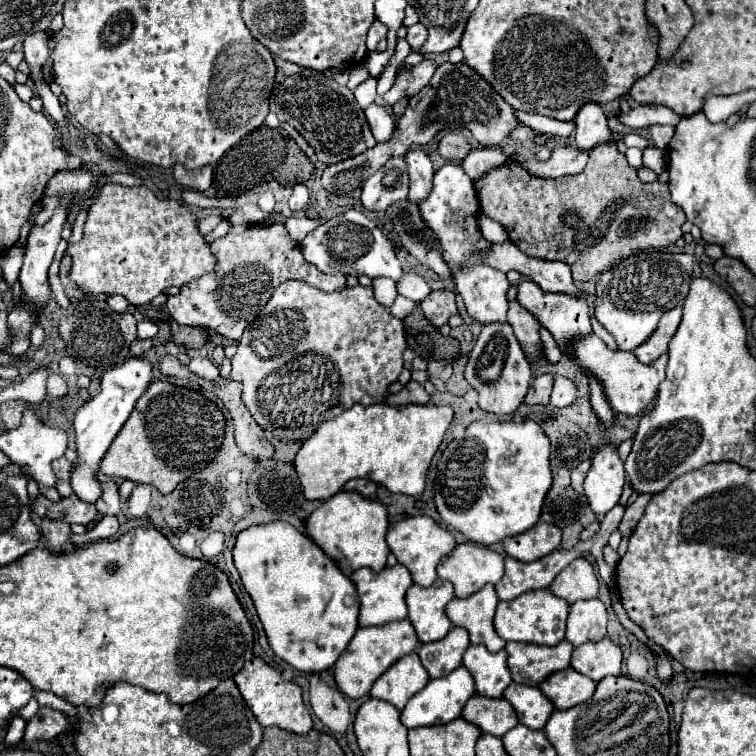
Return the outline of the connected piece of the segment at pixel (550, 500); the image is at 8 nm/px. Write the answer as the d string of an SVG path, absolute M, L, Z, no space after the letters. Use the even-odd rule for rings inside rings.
M560 468L554 474L554 484L546 494L540 520L550 522L558 528L566 528L578 522L578 518L584 514L586 508L588 508L586 496L578 494L570 486L570 470Z

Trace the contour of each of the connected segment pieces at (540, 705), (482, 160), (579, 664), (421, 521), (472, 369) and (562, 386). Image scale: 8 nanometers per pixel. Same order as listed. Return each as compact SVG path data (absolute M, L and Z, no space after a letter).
M512 682L504 690L504 698L516 710L520 724L534 730L542 730L550 714L554 712L554 704L540 692L538 686L524 686Z
M480 148L480 150L472 150L462 162L460 166L464 168L464 172L470 178L480 178L484 176L490 168L496 168L500 164L504 164L508 158L502 154L500 148Z
M604 638L600 642L588 642L574 648L570 666L598 682L608 674L620 674L622 650L610 638Z
M414 516L414 518L406 518L406 520L396 522L394 526L388 528L386 542L388 542L390 550L394 552L394 556L398 558L398 562L404 564L410 570L414 584L424 586L424 588L434 584L434 580L436 580L436 564L442 558L446 558L456 546L454 536L446 528L436 524L430 516Z
M484 324L468 356L464 378L478 392L478 406L492 414L512 414L524 402L532 372L510 324Z
M554 374L554 390L552 390L552 396L550 396L550 404L558 406L558 408L564 408L564 406L572 404L574 400L576 400L574 382L560 376L560 374Z

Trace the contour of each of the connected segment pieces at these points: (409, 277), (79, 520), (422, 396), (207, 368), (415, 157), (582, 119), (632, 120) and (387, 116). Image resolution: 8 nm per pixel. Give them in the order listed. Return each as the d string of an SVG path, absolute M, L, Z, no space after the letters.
M404 272L404 276L400 278L400 284L396 284L398 294L414 300L414 302L422 302L428 294L430 294L430 286L424 282L422 276L414 274L414 272Z
M42 494L36 498L36 504L34 504L34 510L38 516L48 516L52 520L60 520L60 522L76 522L76 524L90 524L96 516L98 516L98 510L94 504L88 504L88 502L82 502L80 498L76 498L76 494L68 496L68 498L62 498L60 502L50 502L48 498L44 498Z
M410 380L398 394L390 396L390 404L428 404L430 396L422 384Z
M192 358L190 364L188 364L188 368L190 368L194 374L200 374L200 376L204 376L204 378L208 378L208 380L216 380L216 378L220 376L218 368L216 368L208 358Z
M420 148L408 150L404 160L406 160L406 166L408 166L408 176L410 176L408 198L412 202L422 202L432 190L432 174L434 174L432 162L430 162L428 154Z
M596 102L584 104L578 110L574 122L576 122L576 144L578 144L578 148L592 150L596 144L612 142L608 120L606 120L600 104L596 104Z
M636 106L628 110L628 114L618 114L618 122L628 128L644 128L650 124L670 124L676 126L680 122L680 116L676 116L672 110L664 106Z
M370 104L368 108L364 108L364 114L366 114L366 120L372 128L372 134L378 142L386 142L390 140L392 132L394 132L394 118L392 114L388 112L386 106L382 104Z

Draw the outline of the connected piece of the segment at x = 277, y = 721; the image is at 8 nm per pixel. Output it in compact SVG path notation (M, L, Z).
M262 658L248 660L244 668L234 676L234 682L246 700L248 708L254 712L260 726L278 726L296 734L306 734L312 728L310 712L302 700L302 690L296 682L284 680L272 666L268 666Z

